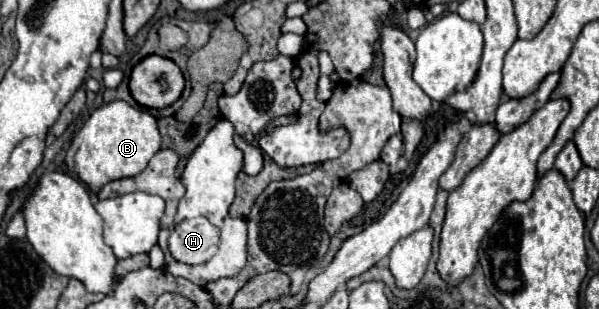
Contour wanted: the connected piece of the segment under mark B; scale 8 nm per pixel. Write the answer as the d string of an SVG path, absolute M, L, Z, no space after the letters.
M112 101L94 109L90 119L76 133L66 153L66 165L70 171L78 173L78 177L88 183L94 193L98 193L108 181L134 177L144 171L158 149L160 131L156 127L156 119L144 111L134 109L126 101Z

